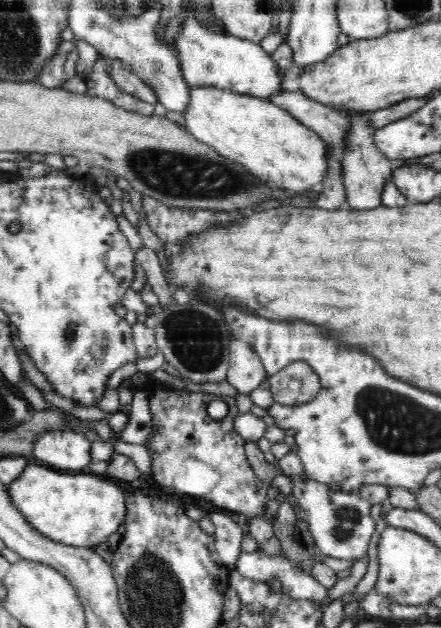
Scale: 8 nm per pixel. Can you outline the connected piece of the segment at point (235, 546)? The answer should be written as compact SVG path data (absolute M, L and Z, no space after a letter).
M217 510L207 515L215 525L215 548L220 560L230 570L235 570L237 558L241 552L243 530L241 522L234 521L232 515L226 511Z

